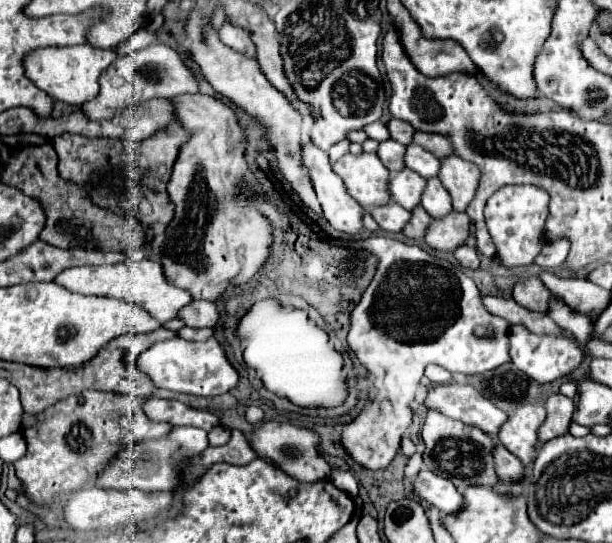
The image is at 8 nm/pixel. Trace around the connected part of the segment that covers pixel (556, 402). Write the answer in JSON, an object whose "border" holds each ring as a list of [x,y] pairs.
{"border":[[[556,393],[548,397],[546,411],[548,411],[546,421],[538,429],[538,445],[546,443],[548,439],[560,437],[562,433],[568,433],[568,425],[570,425],[572,411],[574,411],[574,401],[564,397],[562,393]]]}

